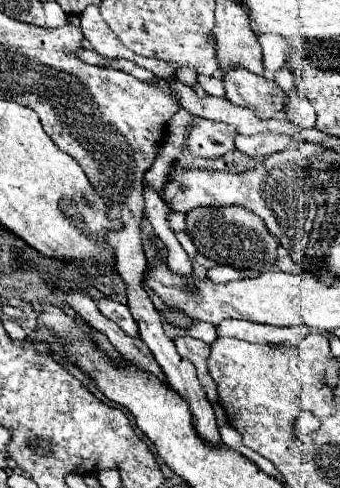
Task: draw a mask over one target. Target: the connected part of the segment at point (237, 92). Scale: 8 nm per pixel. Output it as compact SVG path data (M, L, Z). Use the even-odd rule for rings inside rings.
M219 69L219 77L223 79L227 99L251 109L259 119L273 119L283 109L287 95L275 81L255 75L249 69L227 69L227 73Z

